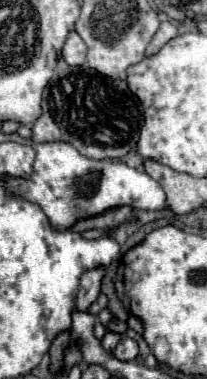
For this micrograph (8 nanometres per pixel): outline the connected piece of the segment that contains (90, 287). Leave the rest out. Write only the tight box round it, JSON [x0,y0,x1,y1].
[76,268,104,312]

